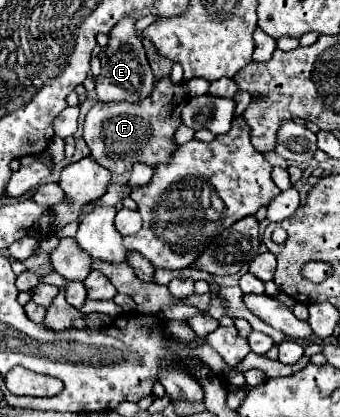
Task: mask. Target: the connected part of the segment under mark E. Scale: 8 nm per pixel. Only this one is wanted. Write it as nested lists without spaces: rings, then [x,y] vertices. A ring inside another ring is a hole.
[[[125,17],[111,33],[109,33],[109,45],[105,49],[105,55],[101,59],[101,75],[95,79],[97,97],[101,103],[113,103],[113,101],[129,101],[135,103],[139,99],[145,99],[155,85],[153,71],[147,63],[145,49],[141,43],[141,37],[135,31],[135,19]]]

